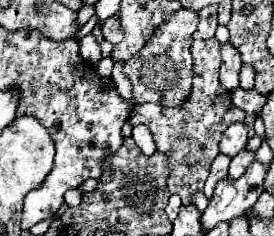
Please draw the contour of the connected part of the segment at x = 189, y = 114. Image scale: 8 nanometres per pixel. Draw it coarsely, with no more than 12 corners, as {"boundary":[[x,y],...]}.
{"boundary":[[193,40],[193,90],[179,108],[139,104],[169,158],[167,190],[191,204],[219,140],[243,122],[219,82],[219,42]]}

